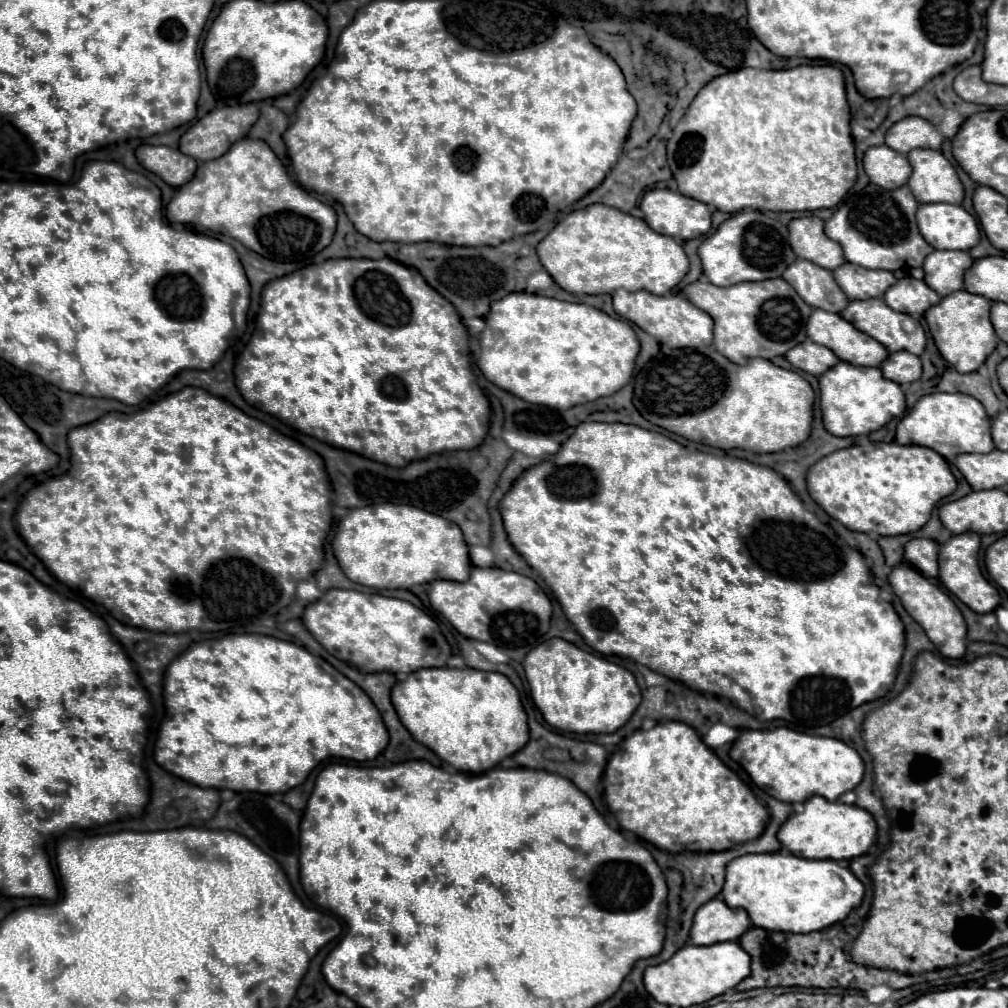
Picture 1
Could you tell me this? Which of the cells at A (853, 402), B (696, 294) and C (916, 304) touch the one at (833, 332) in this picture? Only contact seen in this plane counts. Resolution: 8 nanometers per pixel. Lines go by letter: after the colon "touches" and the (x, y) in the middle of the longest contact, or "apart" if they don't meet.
A: touches (858, 364)
B: touches (807, 323)
C: apart

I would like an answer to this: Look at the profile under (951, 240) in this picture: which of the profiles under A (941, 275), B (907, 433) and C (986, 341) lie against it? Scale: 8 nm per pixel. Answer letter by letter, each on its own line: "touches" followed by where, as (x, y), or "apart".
A: touches (953, 249)
B: apart
C: apart

